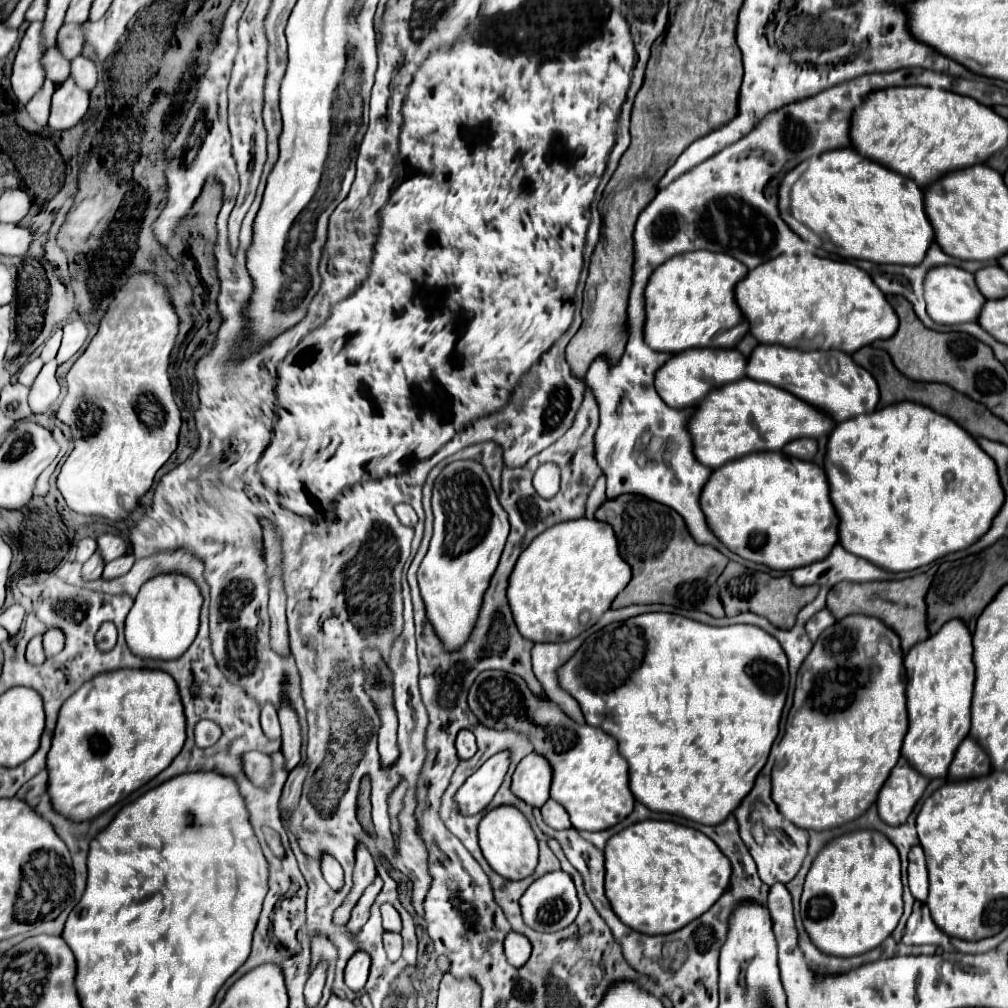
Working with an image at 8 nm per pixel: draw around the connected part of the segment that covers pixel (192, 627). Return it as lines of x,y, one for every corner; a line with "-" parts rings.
163,572
141,586
135,604
125,620
125,638
133,654
141,658
175,660
195,640
203,596
199,586
185,574

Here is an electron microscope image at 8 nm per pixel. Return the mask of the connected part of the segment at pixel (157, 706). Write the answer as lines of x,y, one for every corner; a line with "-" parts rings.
121,668
119,672
101,672
95,680
87,680
75,696
67,698
57,720
53,744
47,754
49,796
53,808
79,822
91,820
113,804
125,800
133,790
147,784
163,772
185,744
185,716
175,680
159,670

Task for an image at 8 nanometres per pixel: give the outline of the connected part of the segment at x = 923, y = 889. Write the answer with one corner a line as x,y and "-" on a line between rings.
921,846
911,848
907,874
909,874
909,888
911,888
911,894
913,894
917,900
923,900
923,902
925,902
925,900
927,900
929,882
927,882
925,854
923,854
923,848
921,848

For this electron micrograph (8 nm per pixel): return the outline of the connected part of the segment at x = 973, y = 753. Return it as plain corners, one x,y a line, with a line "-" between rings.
967,736
955,752
955,758
949,766
949,778
967,780
985,776
987,772
991,772
991,760
987,752
971,736

